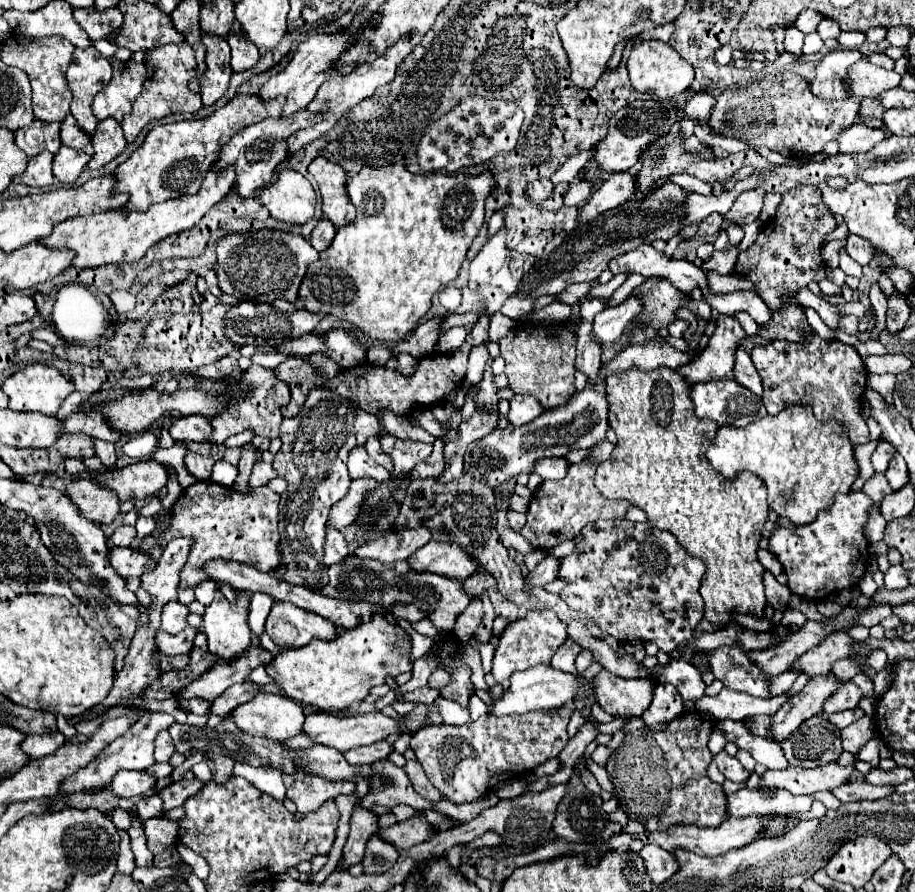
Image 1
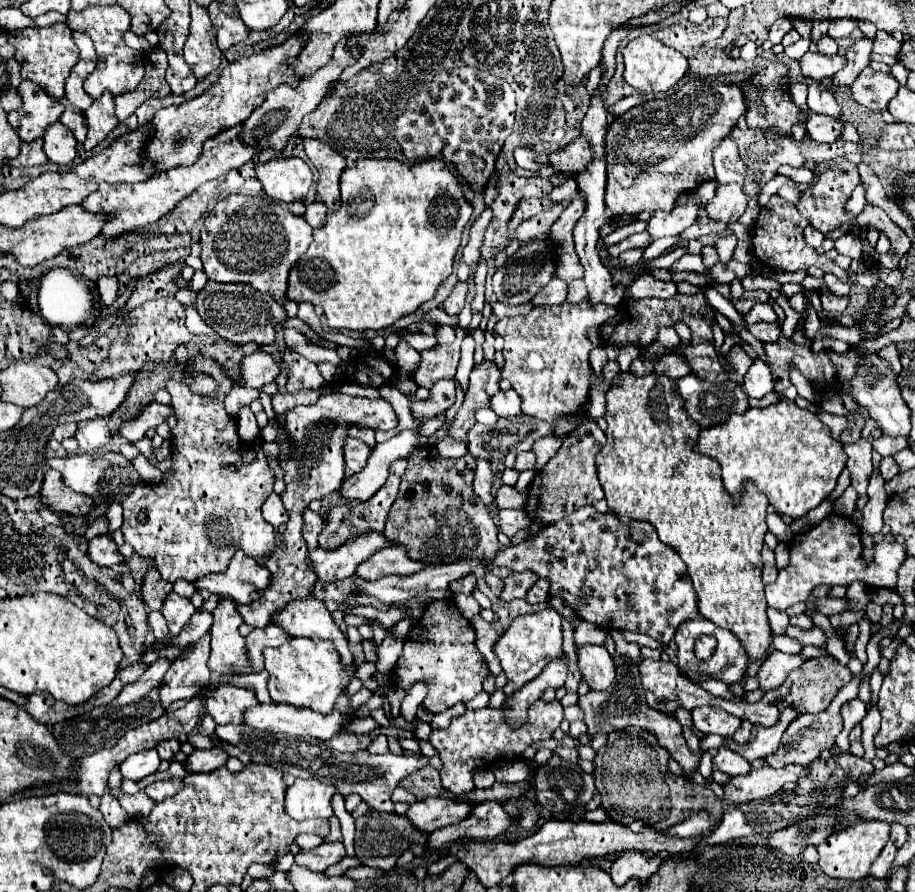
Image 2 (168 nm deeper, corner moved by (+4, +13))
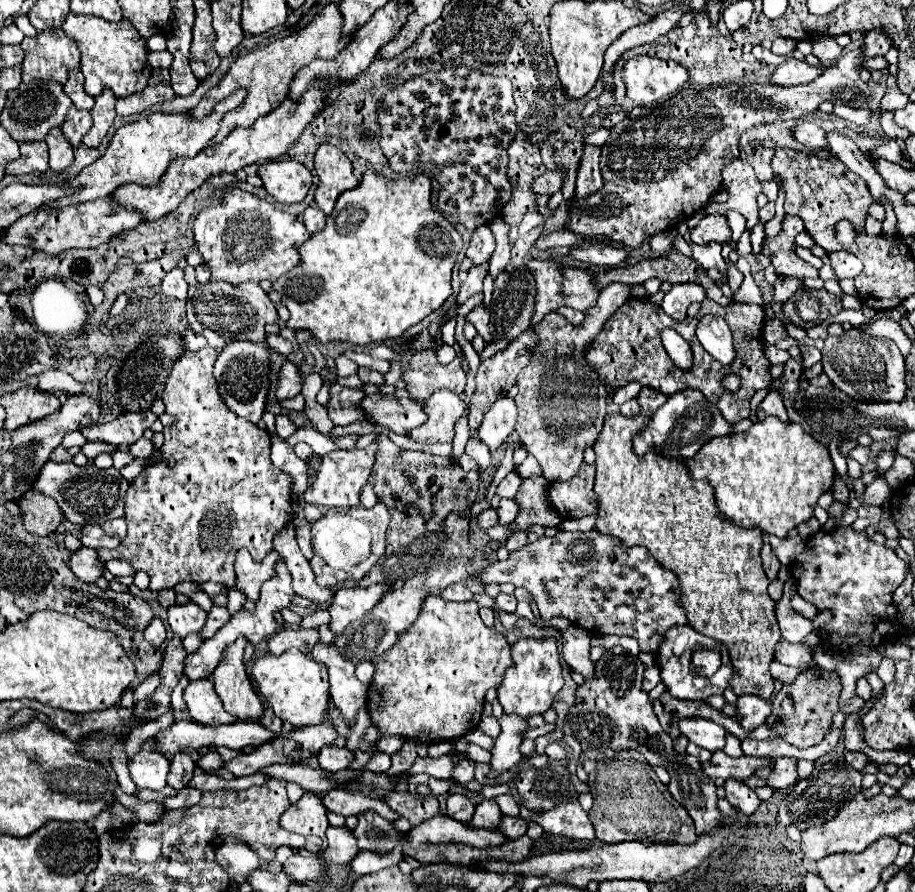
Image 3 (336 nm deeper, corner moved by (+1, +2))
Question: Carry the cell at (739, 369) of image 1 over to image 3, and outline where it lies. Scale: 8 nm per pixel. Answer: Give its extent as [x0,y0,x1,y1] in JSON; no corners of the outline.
[756,389,788,421]

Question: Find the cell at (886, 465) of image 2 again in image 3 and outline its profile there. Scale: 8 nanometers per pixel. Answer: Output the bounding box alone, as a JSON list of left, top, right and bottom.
[864,475,890,505]

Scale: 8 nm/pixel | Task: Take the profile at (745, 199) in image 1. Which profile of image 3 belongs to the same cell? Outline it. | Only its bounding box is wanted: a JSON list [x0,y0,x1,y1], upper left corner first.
[690,213,732,245]

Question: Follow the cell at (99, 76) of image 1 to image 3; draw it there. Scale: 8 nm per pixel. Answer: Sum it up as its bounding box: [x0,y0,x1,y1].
[64,69,94,111]

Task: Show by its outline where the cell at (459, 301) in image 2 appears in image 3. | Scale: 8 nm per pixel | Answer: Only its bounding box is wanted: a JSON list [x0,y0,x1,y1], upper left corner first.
[456,265,488,305]

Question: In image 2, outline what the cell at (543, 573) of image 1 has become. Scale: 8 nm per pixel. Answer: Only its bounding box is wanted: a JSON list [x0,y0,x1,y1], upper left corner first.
[501,574,535,602]

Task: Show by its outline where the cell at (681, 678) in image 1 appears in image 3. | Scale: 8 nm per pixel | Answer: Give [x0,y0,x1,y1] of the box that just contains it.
[702,751,774,779]

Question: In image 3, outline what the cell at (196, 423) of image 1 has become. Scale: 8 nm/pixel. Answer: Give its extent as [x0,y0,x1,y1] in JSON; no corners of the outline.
[80,409,158,449]

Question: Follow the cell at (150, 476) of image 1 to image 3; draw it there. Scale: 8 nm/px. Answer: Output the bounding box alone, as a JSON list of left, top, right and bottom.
[34,461,128,525]

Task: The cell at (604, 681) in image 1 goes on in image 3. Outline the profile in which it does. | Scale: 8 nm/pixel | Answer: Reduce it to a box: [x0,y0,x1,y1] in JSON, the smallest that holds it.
[562,625,596,679]

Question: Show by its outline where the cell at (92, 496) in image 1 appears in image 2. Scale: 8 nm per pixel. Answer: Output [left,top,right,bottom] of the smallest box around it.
[39,470,91,516]

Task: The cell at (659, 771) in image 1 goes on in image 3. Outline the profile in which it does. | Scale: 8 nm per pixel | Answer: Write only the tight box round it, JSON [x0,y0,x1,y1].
[588,759,696,843]

